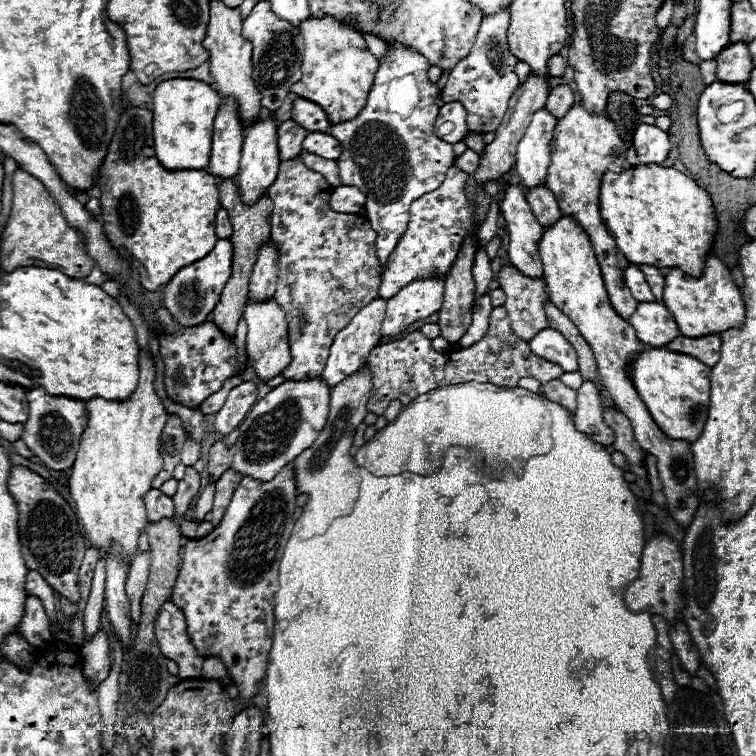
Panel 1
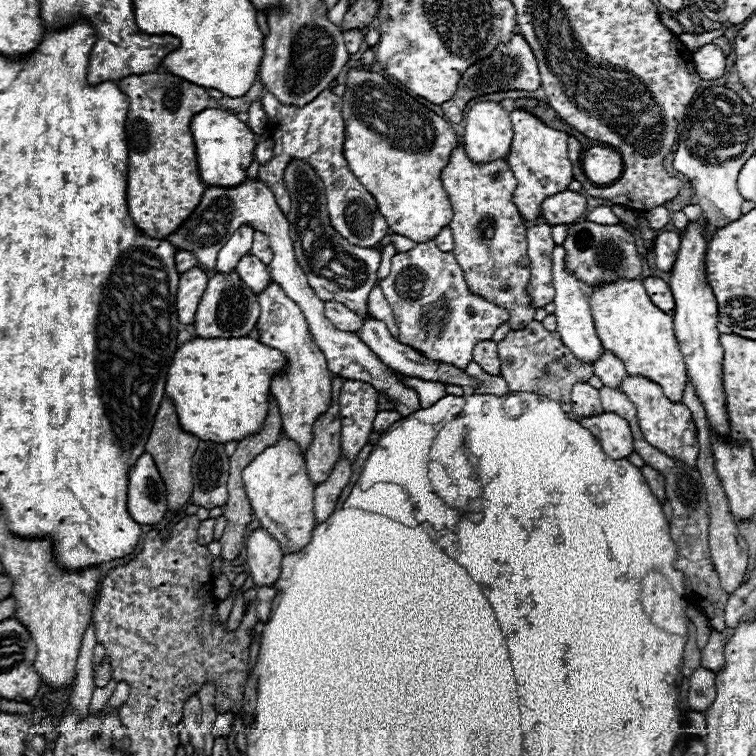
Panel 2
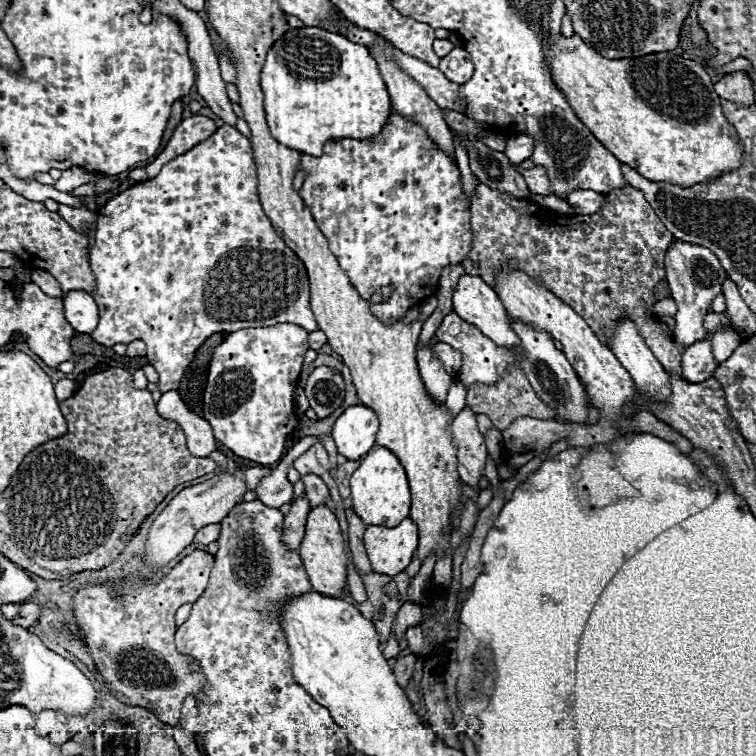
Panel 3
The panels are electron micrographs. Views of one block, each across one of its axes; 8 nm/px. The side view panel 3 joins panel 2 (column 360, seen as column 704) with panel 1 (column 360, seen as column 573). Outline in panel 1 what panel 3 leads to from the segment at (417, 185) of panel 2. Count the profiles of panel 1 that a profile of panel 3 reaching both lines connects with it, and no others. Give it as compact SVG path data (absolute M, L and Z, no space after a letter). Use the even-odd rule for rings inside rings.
M310 16L308 20L300 22L300 34L304 38L302 78L290 90L300 98L316 102L326 112L330 124L354 118L366 104L372 88L374 74L378 70L376 56L368 52L364 38L354 28L340 24L332 16Z

